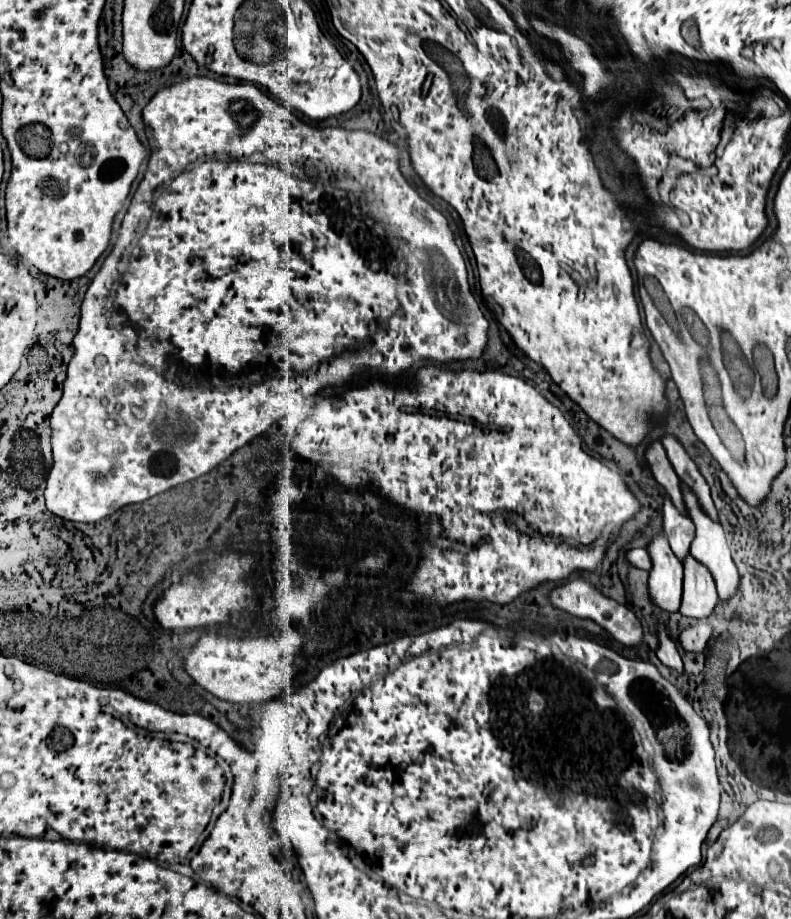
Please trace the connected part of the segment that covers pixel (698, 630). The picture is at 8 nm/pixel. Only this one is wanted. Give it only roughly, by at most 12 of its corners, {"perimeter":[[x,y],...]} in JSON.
{"perimeter":[[698,621],[680,633],[678,643],[688,653],[706,653],[712,631]]}

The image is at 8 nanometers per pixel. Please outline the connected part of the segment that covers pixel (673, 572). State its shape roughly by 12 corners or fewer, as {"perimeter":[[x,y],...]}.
{"perimeter":[[664,533],[648,545],[650,601],[676,613],[682,599],[682,563]]}

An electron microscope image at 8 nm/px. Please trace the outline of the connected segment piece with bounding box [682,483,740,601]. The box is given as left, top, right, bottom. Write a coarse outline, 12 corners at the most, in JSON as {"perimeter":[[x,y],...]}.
{"perimeter":[[684,483],[684,503],[696,525],[690,553],[708,567],[718,599],[736,595],[740,575],[724,529],[702,513]]}

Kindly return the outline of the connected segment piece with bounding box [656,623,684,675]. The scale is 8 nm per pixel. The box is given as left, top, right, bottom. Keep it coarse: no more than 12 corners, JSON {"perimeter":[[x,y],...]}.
{"perimeter":[[658,623],[658,659],[678,675],[684,671],[678,647]]}

